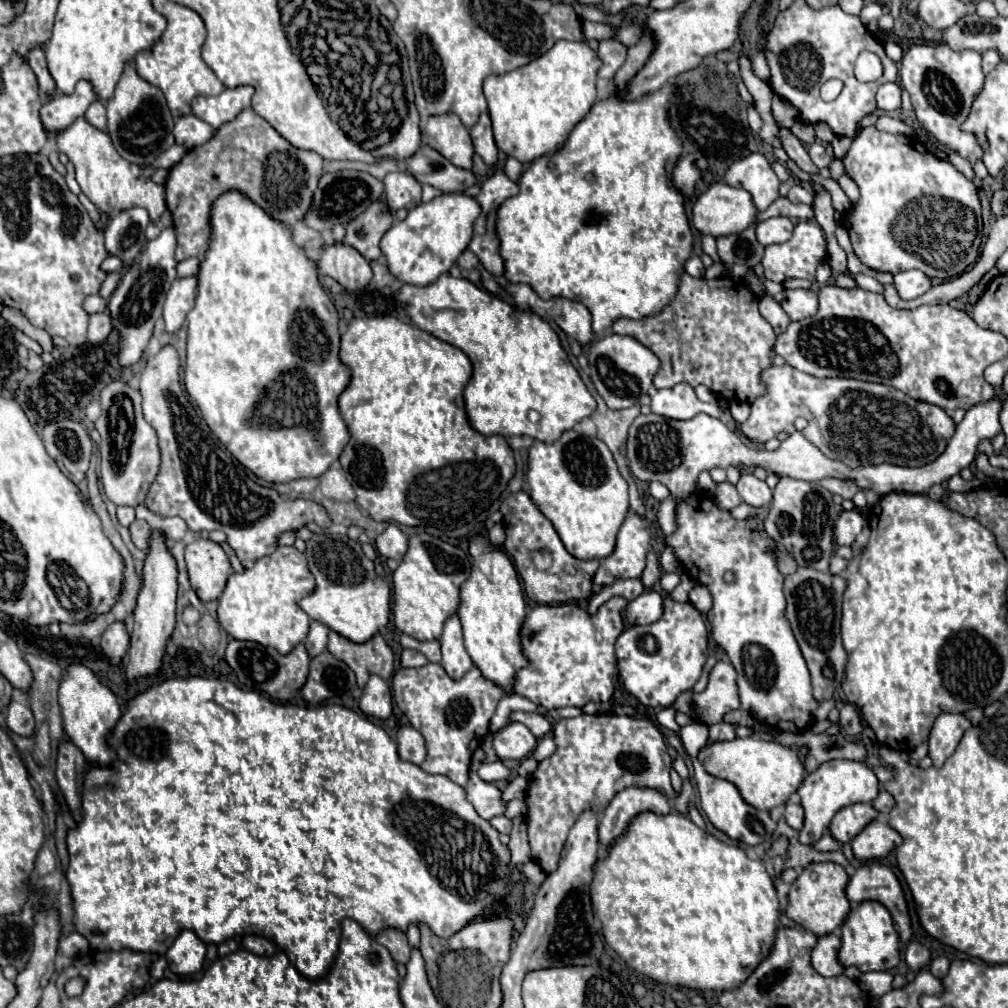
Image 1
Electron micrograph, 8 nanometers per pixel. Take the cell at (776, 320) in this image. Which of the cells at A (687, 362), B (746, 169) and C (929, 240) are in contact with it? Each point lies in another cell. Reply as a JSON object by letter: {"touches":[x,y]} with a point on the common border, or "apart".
{"A":{"touches":[765,318]},"B":"apart","C":"apart"}

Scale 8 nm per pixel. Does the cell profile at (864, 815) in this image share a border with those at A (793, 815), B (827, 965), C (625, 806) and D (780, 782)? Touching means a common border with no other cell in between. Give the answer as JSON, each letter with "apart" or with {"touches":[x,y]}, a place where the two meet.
{"A":"apart","B":"apart","C":"apart","D":"apart"}

